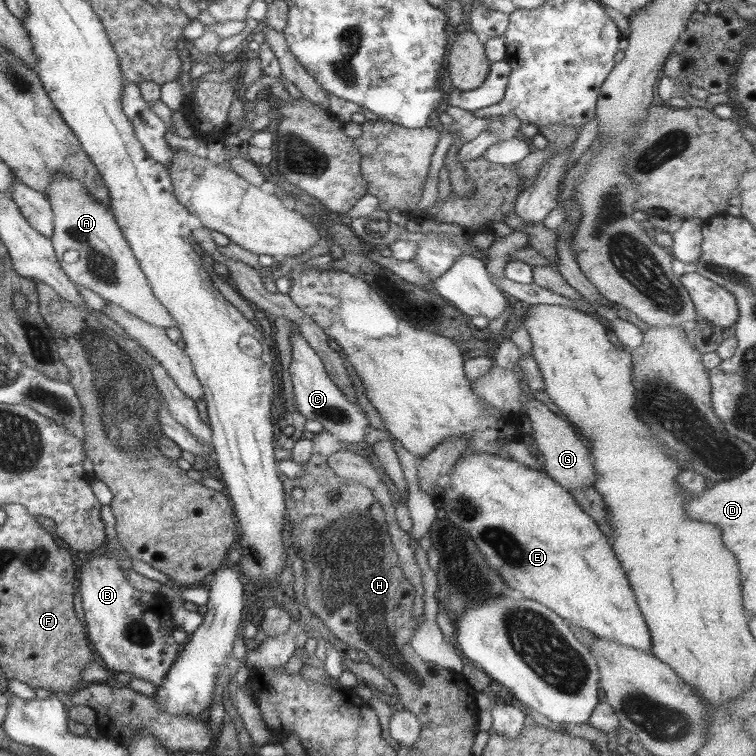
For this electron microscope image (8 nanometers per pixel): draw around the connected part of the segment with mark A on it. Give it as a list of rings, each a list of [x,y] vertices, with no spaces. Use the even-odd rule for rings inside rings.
[[[53,174],[48,182],[46,199],[50,204],[53,221],[52,235],[49,239],[60,267],[72,283],[91,290],[97,296],[111,302],[111,304],[115,304],[121,310],[130,312],[133,316],[139,317],[146,323],[162,329],[175,326],[174,320],[170,318],[167,311],[163,309],[163,305],[159,304],[157,298],[153,296],[147,284],[147,279],[143,276],[139,263],[133,256],[127,241],[123,238],[112,212],[103,203],[95,200],[95,197],[92,197],[77,179],[72,179],[65,176],[65,174]],[[68,250],[77,252],[75,262],[64,263],[61,261],[63,254]]]

